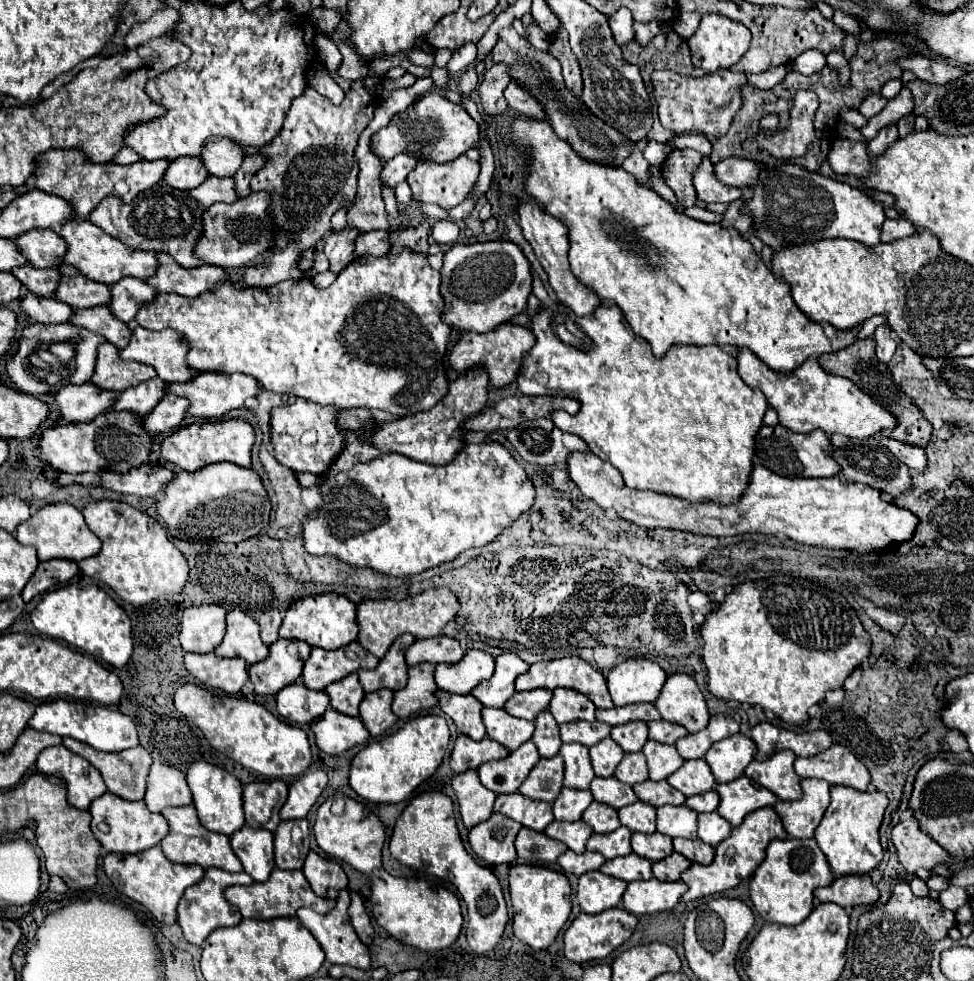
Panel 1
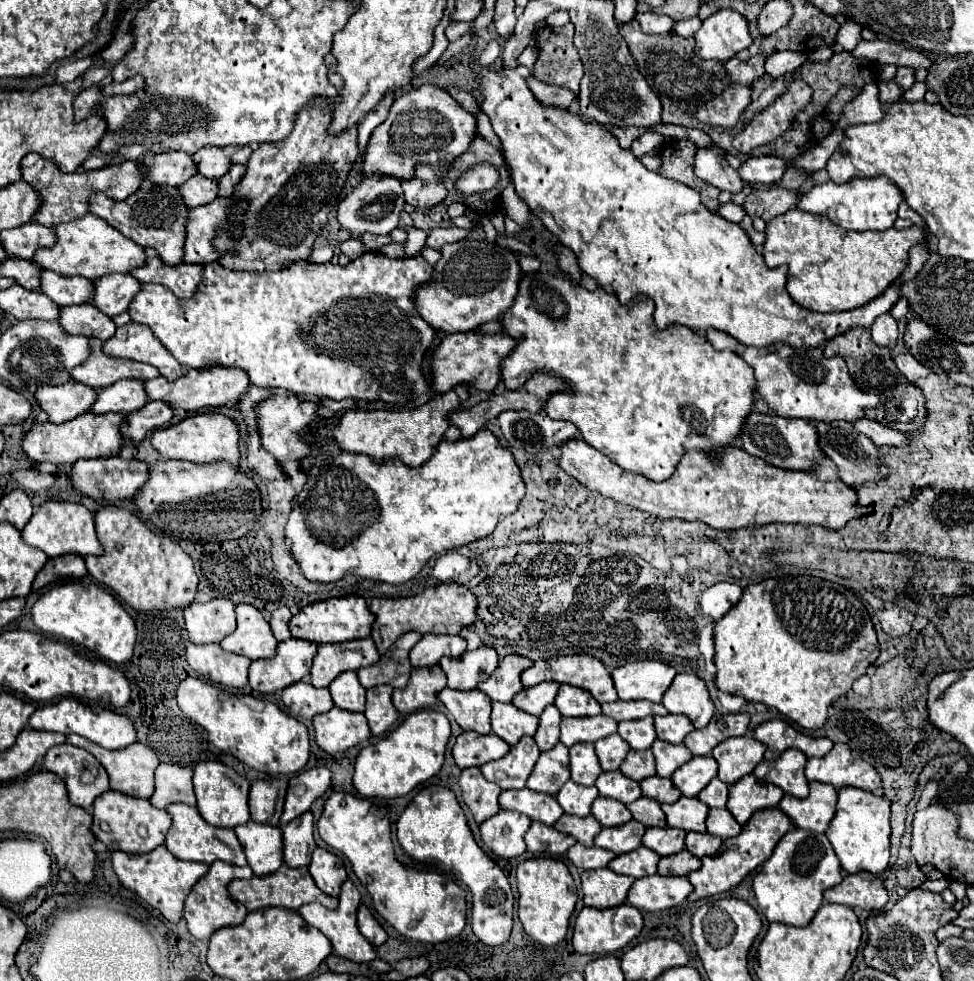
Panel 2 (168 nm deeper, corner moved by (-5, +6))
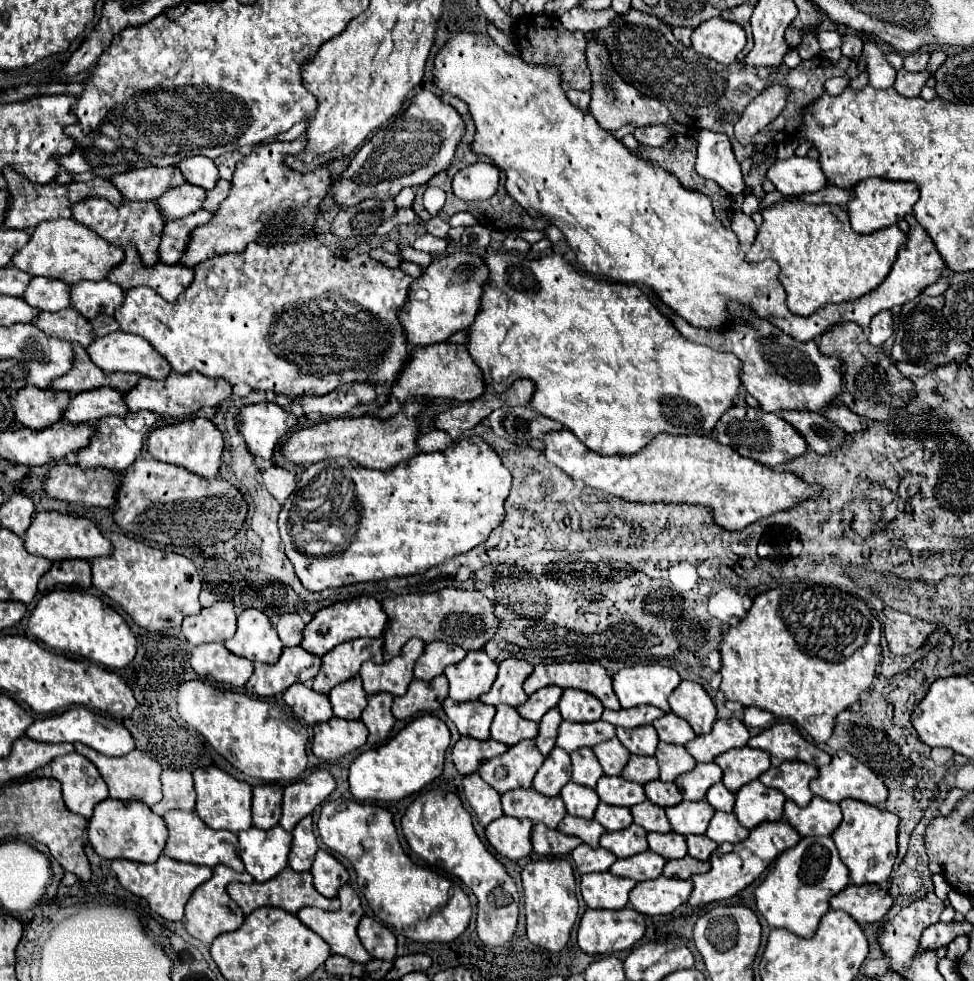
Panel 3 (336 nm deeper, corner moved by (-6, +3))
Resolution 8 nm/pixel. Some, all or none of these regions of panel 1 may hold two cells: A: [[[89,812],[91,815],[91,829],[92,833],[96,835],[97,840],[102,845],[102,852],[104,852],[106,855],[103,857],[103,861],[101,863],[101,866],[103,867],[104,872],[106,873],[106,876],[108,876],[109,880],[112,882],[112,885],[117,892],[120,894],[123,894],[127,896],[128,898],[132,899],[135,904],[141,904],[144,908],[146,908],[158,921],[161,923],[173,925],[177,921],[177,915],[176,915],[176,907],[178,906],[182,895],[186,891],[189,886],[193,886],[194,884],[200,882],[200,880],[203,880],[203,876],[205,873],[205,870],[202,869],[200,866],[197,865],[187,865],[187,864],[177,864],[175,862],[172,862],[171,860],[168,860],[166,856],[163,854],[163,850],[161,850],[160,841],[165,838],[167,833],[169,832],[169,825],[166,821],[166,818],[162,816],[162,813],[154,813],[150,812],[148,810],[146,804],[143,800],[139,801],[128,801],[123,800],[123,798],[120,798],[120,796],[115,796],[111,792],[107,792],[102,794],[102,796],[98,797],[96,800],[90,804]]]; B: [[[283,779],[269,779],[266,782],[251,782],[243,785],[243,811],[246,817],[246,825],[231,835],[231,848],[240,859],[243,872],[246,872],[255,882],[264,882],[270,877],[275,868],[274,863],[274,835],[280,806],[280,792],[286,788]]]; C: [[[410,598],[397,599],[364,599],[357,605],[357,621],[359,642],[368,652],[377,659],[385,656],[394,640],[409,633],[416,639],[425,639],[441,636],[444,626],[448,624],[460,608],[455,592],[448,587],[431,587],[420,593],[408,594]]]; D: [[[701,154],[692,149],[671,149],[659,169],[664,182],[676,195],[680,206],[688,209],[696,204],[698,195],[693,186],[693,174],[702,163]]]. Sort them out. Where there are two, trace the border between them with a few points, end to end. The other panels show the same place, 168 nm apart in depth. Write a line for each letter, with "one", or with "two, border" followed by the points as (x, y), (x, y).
A: two, border (158, 845), (148, 847), (136, 853), (108, 852), (106, 854)
B: two, border (246, 825), (263, 827), (272, 833)
C: one
D: one

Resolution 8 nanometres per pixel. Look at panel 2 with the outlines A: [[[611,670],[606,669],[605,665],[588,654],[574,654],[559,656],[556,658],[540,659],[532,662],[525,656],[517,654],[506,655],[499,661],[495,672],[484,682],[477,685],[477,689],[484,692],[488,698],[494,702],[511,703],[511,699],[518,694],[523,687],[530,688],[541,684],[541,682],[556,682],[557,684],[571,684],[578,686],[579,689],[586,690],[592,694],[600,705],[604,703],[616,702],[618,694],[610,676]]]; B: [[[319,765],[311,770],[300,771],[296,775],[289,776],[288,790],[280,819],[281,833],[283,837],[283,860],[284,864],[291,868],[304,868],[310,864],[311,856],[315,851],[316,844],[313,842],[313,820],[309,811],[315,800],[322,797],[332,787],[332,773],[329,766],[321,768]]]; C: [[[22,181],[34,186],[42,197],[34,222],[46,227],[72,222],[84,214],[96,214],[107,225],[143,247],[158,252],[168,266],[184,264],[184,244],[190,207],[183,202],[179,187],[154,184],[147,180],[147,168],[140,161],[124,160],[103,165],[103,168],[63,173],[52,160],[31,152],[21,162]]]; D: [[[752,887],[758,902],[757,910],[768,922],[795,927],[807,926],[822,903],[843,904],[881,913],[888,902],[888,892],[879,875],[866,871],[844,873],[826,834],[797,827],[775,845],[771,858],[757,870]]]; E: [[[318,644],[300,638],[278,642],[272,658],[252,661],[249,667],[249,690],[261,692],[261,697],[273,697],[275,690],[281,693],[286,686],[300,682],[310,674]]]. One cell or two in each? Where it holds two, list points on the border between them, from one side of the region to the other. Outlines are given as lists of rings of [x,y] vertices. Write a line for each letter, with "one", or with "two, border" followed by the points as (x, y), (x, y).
A: two, border (534, 662), (519, 676), (520, 682), (524, 686)
B: two, border (308, 811), (304, 811), (281, 826)
C: two, border (146, 180), (124, 199), (115, 199), (103, 192), (93, 193), (88, 201), (89, 212)
D: two, border (844, 873), (839, 883), (829, 886), (822, 893), (824, 902)
E: one

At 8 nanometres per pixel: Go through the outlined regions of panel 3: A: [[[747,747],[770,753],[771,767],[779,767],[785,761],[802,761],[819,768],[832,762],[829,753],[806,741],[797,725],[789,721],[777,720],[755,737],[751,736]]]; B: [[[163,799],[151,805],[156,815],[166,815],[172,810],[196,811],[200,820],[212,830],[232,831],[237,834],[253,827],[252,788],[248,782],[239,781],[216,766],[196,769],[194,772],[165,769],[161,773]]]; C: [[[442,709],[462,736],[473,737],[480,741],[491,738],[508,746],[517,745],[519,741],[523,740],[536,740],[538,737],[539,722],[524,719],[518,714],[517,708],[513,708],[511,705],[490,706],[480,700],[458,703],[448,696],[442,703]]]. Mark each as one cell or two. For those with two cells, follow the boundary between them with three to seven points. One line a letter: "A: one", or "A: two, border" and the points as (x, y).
A: one
B: two, border (193, 772), (192, 781), (196, 794), (195, 809)
C: two, border (496, 706), (489, 727), (491, 737)

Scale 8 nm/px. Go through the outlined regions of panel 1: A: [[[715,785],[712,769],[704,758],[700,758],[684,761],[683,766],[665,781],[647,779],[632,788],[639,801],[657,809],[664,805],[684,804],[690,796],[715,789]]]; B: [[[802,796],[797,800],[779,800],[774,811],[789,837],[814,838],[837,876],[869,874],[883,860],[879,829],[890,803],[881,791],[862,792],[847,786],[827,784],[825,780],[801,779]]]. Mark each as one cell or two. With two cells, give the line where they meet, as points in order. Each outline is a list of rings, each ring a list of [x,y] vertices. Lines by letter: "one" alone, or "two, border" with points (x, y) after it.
A: two, border (665, 781), (676, 788), (687, 797)
B: two, border (831, 786), (829, 803), (818, 826), (814, 830), (813, 836)

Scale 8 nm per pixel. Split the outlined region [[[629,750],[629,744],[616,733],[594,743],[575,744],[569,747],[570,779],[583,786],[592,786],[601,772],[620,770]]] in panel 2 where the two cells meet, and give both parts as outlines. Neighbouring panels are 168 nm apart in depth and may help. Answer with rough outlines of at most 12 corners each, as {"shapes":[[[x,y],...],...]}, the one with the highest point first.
{"shapes":[[[619,734],[594,742],[602,770],[620,770],[631,750]],[[594,743],[569,747],[570,779],[592,786],[602,770]]]}

